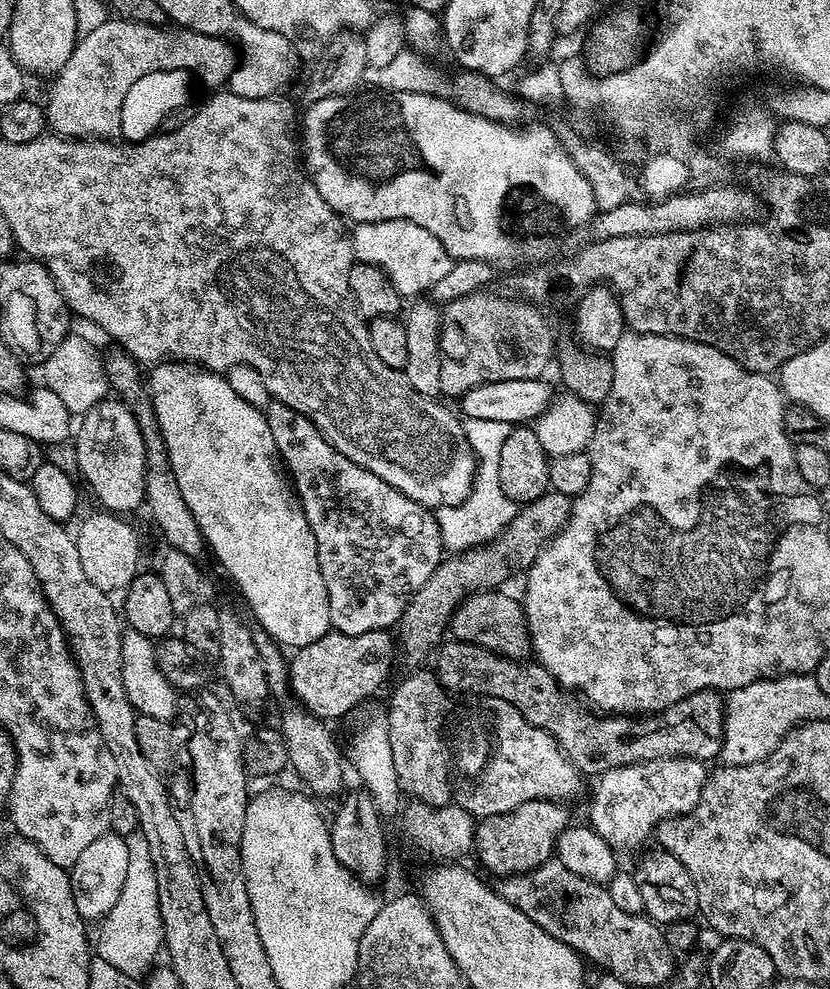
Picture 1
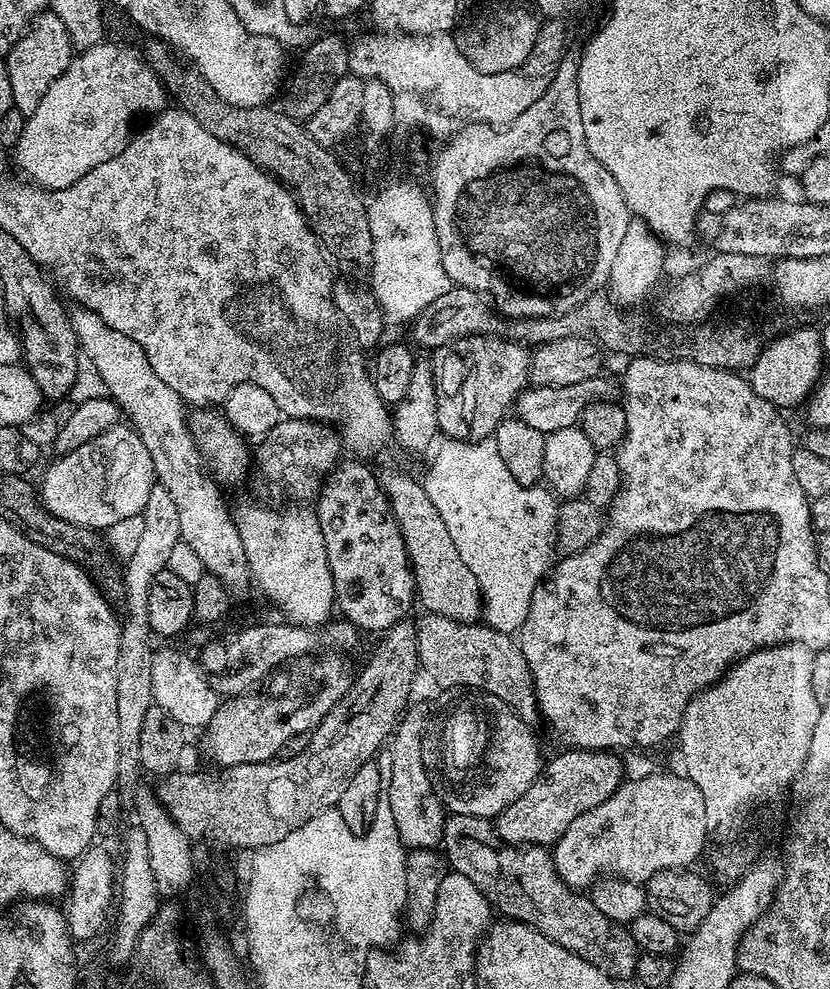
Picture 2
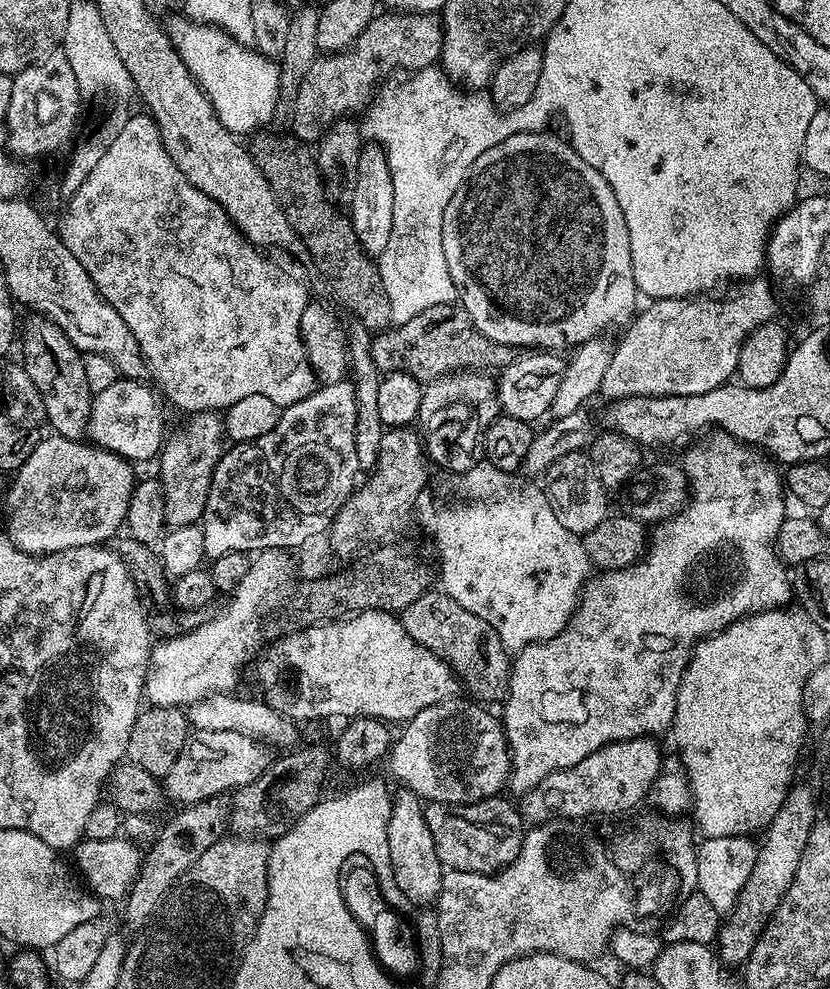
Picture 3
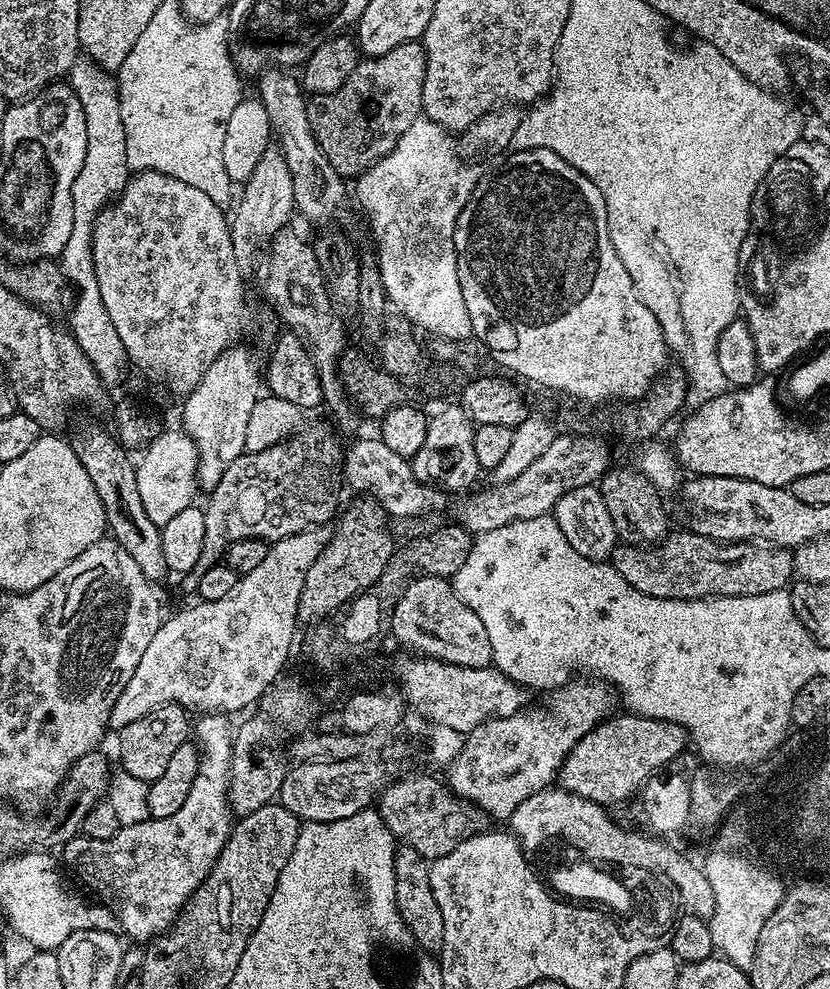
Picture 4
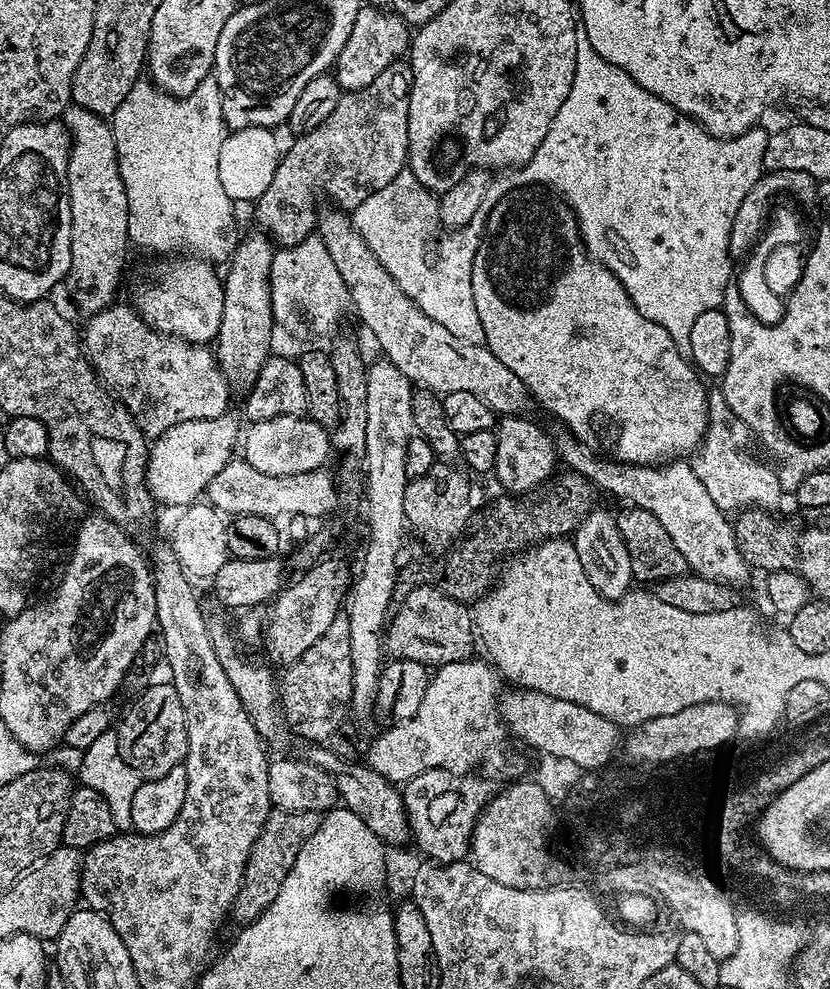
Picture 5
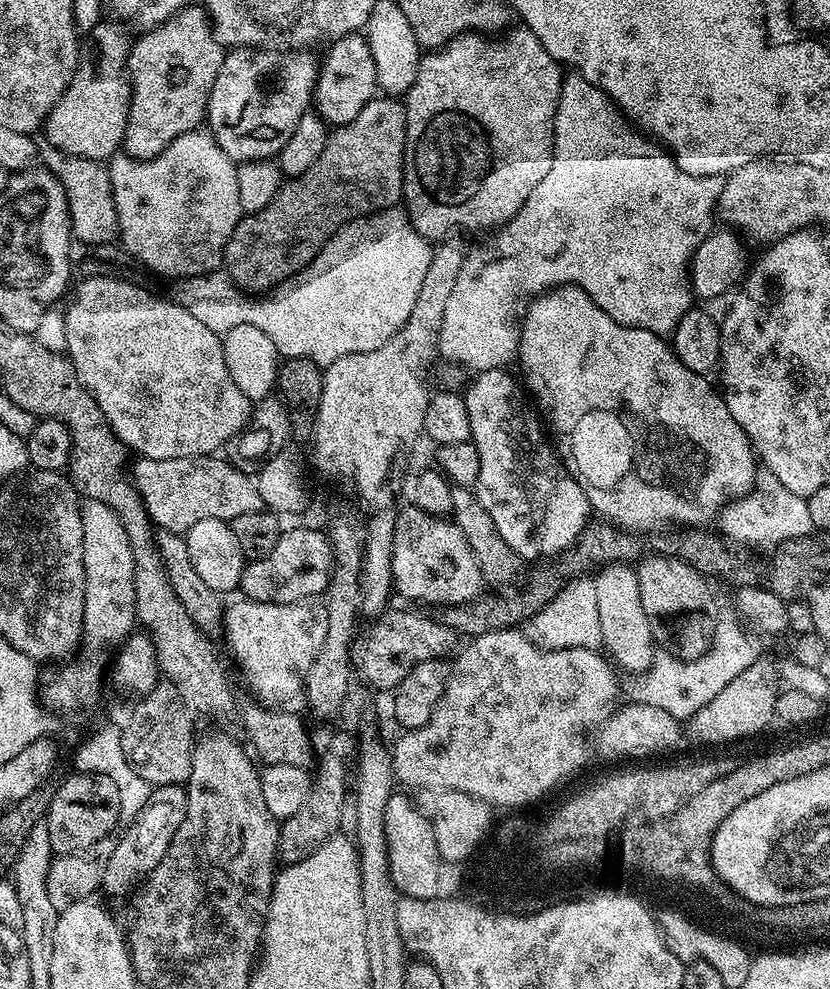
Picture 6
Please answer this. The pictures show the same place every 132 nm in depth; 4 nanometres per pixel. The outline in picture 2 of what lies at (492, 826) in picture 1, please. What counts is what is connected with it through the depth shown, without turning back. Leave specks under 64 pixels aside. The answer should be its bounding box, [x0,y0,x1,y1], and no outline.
[494,750,626,846]

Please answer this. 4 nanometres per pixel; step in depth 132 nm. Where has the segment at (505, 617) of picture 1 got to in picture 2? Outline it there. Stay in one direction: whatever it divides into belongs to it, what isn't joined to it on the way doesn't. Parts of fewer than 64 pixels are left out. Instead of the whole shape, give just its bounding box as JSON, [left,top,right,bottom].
[379,468,482,624]

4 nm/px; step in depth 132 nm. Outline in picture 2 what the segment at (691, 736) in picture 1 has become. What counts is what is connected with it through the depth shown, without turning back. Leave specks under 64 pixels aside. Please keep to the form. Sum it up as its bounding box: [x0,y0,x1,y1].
[415,612,542,726]

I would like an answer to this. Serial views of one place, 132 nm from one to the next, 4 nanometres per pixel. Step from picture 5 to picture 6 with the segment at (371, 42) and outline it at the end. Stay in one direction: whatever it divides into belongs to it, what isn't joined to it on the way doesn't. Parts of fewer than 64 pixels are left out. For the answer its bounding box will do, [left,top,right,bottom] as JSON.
[314,34,378,126]

